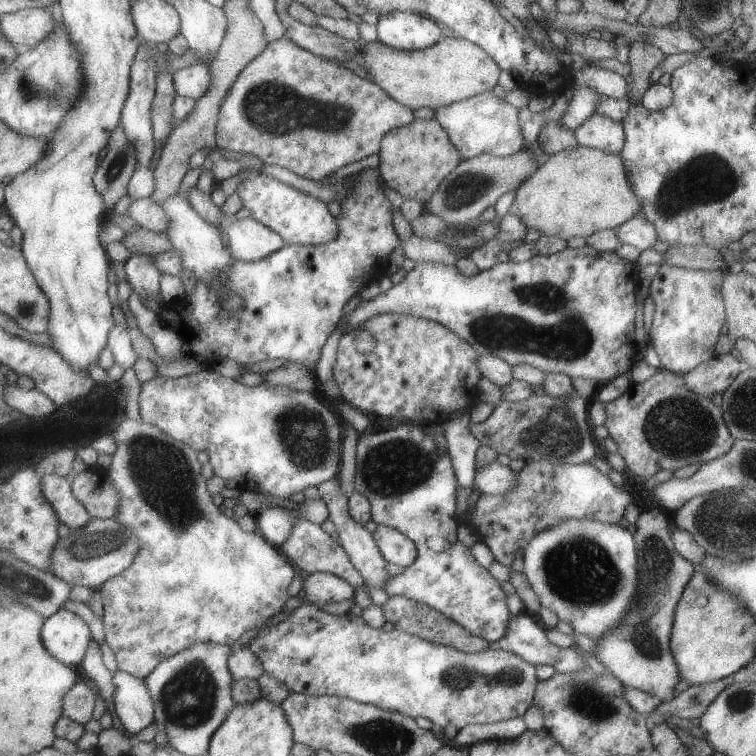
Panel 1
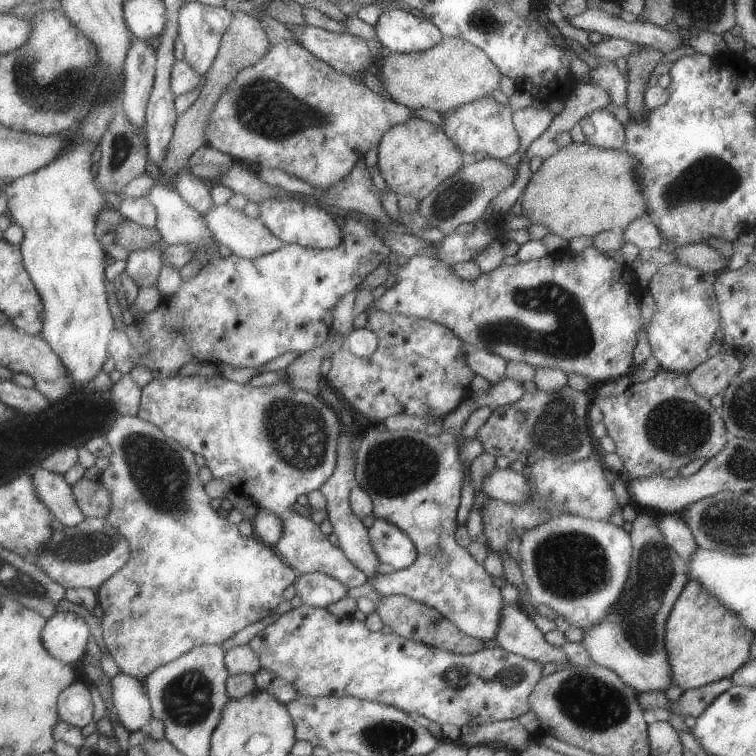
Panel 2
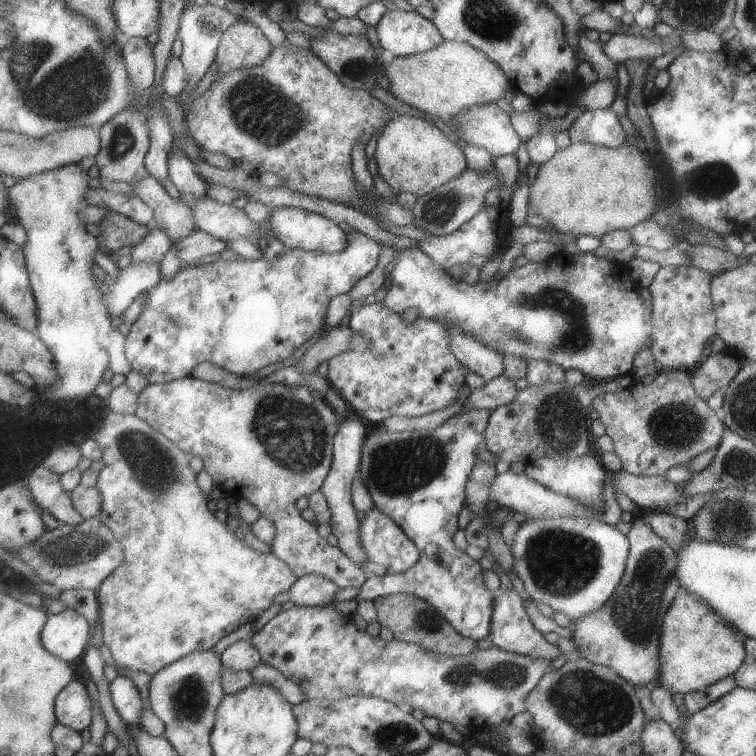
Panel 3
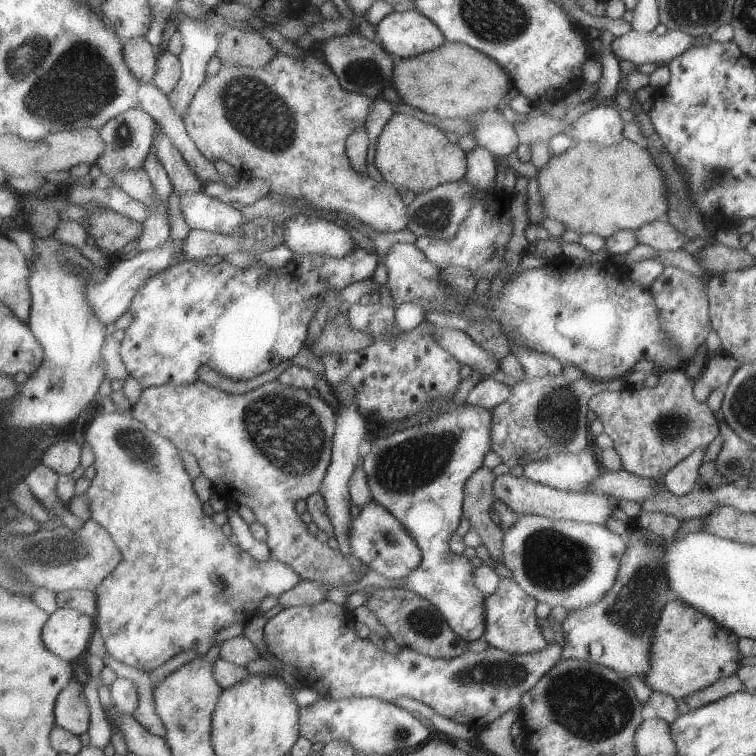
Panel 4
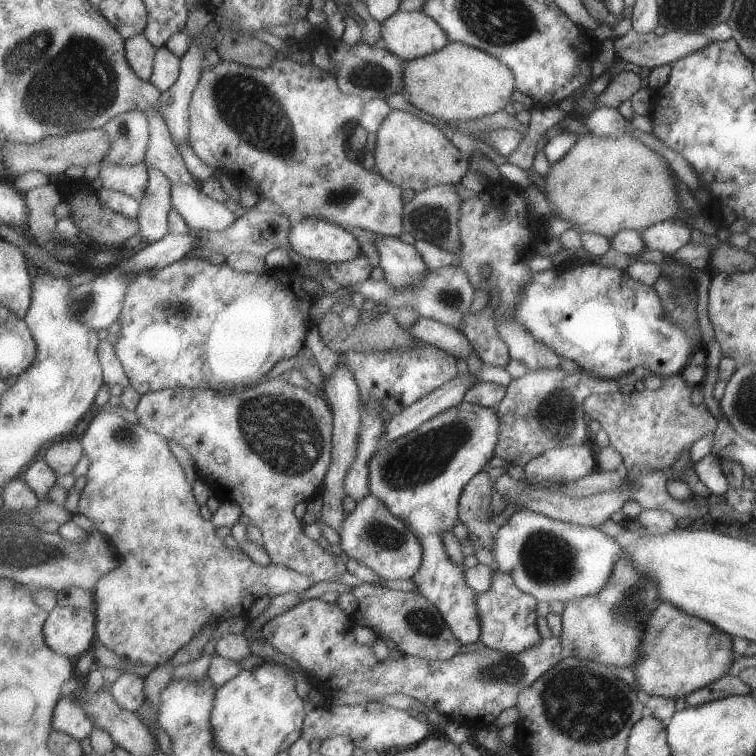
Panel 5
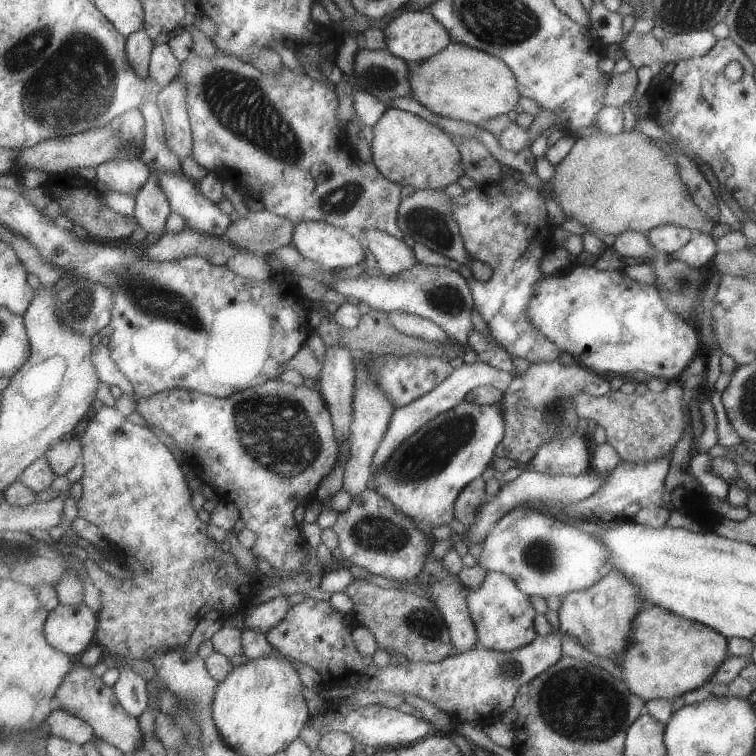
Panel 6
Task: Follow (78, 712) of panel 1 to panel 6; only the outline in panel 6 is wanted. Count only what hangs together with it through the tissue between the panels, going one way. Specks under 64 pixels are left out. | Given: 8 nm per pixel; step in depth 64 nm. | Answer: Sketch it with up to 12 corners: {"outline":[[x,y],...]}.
{"outline":[[57,707],[49,717],[51,735],[87,744],[95,730],[71,710]]}

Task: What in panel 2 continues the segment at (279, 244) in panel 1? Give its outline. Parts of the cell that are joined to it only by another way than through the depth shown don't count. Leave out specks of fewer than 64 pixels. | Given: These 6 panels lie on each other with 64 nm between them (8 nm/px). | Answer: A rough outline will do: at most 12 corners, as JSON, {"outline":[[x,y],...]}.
{"outline":[[216,204],[203,218],[220,245],[261,258],[285,245],[261,218]]}

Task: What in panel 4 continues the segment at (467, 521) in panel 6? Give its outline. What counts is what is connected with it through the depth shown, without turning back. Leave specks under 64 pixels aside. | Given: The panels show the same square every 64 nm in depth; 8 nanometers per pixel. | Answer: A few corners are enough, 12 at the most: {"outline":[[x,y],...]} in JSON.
{"outline":[[481,466],[466,484],[464,517],[501,563],[502,533],[489,516],[495,476]]}

